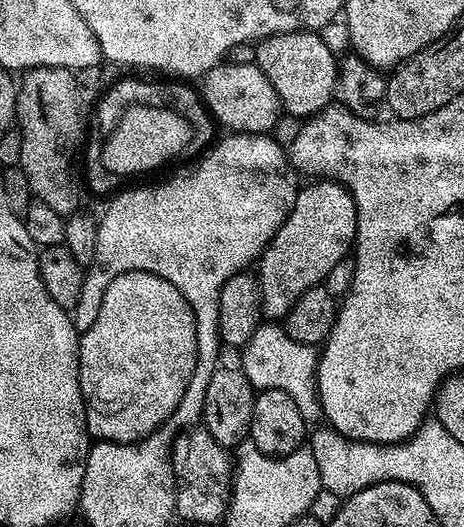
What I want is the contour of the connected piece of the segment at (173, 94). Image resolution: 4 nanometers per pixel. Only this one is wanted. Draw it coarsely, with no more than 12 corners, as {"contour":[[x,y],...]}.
{"contour":[[123,77],[93,106],[89,137],[102,142],[134,105],[161,107],[189,123],[207,147],[216,122],[202,96],[175,79]]}

